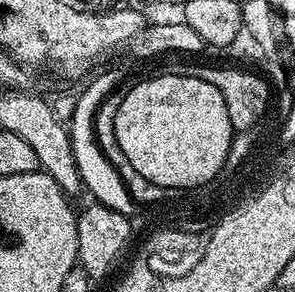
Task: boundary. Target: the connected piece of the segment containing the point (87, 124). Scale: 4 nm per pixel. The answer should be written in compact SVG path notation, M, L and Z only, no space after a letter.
M111 70L91 81L83 92L78 93L77 106L68 121L67 127L74 152L74 160L78 166L78 174L82 178L84 189L89 190L94 197L92 199L96 203L109 207L113 211L131 216L134 215L134 210L137 210L137 204L128 194L116 168L108 162L96 138L96 117L100 106L103 104L101 102L120 80L120 74L115 70Z

